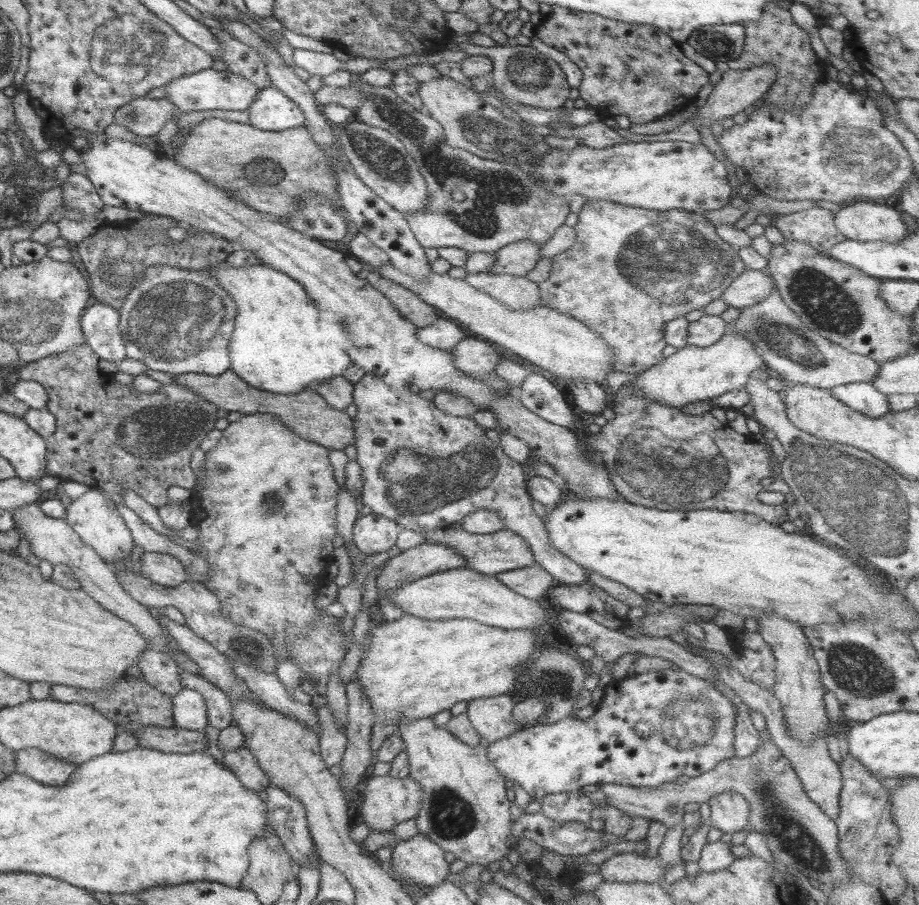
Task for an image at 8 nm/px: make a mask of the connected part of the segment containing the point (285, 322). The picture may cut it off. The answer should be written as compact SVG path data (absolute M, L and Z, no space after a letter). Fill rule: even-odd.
M226 261L207 274L218 279L220 288L230 293L236 303L237 313L235 327L229 340L229 357L231 370L250 386L260 390L280 394L294 394L333 376L343 376L343 372L354 366L349 355L349 345L353 343L353 333L350 332L346 318L324 306L324 302L312 300L305 288L283 272L264 266L246 266L246 268L230 268Z

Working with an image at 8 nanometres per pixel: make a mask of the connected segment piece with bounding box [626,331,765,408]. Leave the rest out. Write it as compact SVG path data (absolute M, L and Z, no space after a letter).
M725 331L716 344L704 348L686 345L653 367L640 371L633 381L626 384L634 384L650 400L681 408L689 402L716 400L725 392L745 388L751 377L763 370L764 364L764 359L747 338Z

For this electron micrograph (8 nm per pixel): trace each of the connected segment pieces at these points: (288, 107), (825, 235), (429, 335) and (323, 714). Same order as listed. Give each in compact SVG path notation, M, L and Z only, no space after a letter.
M272 86L260 89L247 110L249 124L262 131L281 132L304 125L302 109Z
M814 207L790 214L772 214L771 224L785 239L808 243L820 252L842 242L845 236L836 228L833 212Z
M442 317L428 326L417 328L417 338L420 341L448 353L465 337L464 332L456 323Z
M323 705L316 711L321 728L317 733L321 757L328 767L340 765L348 744L346 734L338 730L330 707Z

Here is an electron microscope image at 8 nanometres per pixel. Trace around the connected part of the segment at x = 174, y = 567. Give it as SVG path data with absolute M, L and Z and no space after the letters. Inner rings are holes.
M145 552L136 567L152 582L163 587L177 587L188 580L183 564L171 554Z

